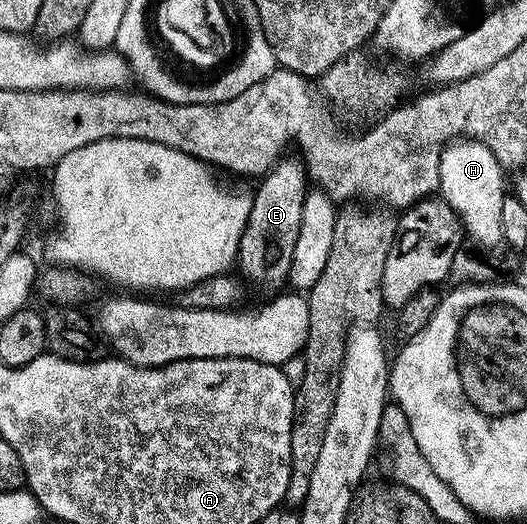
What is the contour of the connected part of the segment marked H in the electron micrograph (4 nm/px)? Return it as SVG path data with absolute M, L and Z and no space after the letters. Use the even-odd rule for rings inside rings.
M467 137L449 142L439 161L439 194L463 221L467 236L484 249L494 249L503 242L502 201L504 187L504 169L496 155L485 143Z

